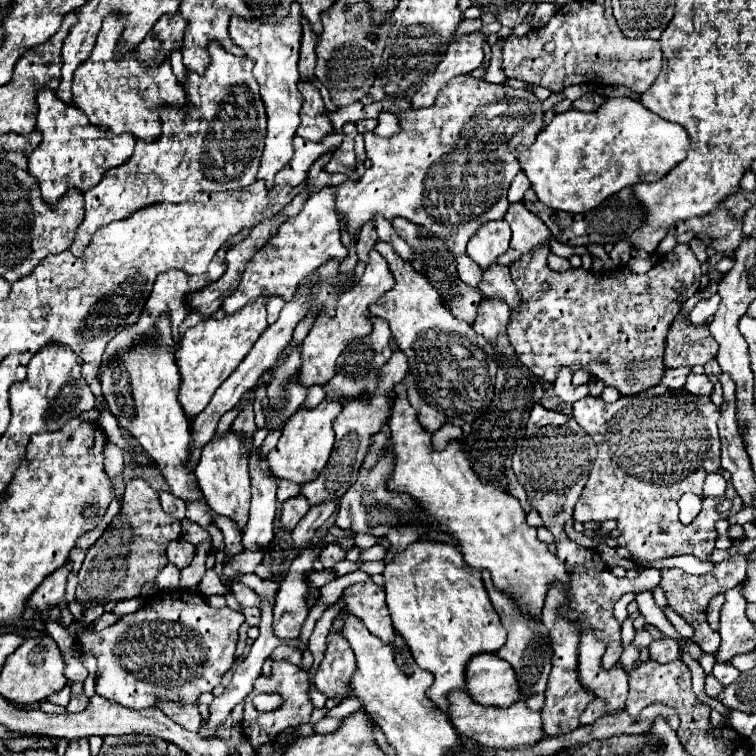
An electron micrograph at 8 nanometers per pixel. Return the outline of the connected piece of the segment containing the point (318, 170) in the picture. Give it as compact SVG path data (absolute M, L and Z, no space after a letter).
M325 154L321 156L317 162L313 162L313 166L309 168L309 184L313 190L319 190L319 188L325 188L325 186L333 186L333 184L341 184L345 180L349 180L347 176L343 174L329 174L325 172L325 164L329 162L329 156L331 154Z

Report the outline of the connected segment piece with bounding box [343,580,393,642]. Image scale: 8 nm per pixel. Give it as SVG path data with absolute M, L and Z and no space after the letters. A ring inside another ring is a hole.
M371 580L363 584L353 584L343 592L343 598L347 612L359 616L363 624L385 642L393 640L393 626L385 604L383 586L377 586Z

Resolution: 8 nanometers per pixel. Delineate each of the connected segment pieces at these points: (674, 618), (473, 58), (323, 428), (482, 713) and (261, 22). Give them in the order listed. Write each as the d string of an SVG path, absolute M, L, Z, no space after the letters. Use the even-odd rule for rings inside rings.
M666 606L665 608L665 616L673 622L673 626L677 628L677 632L679 632L681 636L685 636L685 638L693 638L693 636L695 636L695 630L693 630L693 628L691 628L679 614L675 614L669 606Z
M473 32L467 34L455 42L449 44L443 60L437 66L437 72L419 88L419 92L411 98L411 108L423 108L423 106L431 106L437 98L437 94L441 92L441 88L455 78L457 74L469 74L475 68L479 68L479 64L483 62L483 42L487 40L485 34Z
M323 400L315 408L299 408L283 426L283 434L277 446L267 454L267 464L271 472L277 478L293 480L297 484L313 480L323 470L323 466L331 456L331 448L335 444L333 420L339 416L341 410L343 410L341 400Z
M455 690L449 696L451 708L449 708L449 720L463 732L465 738L473 738L481 746L489 748L525 748L525 746L535 746L539 740L545 738L545 732L541 728L541 712L535 712L527 708L525 702L511 704L507 708L495 708L495 706L483 706L477 704L465 690Z
M293 2L291 10L285 18L269 20L269 18L241 18L231 16L229 24L229 36L231 40L241 46L255 62L253 74L255 80L261 86L261 98L267 110L267 136L265 136L265 148L261 156L261 168L257 172L257 178L265 180L265 184L273 186L273 176L289 164L293 158L293 146L291 140L295 136L295 130L299 128L299 110L301 110L301 92L297 88L299 82L299 44L301 44L301 22L299 22L299 4Z

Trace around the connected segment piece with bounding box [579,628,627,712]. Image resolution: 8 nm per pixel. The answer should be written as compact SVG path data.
M583 628L581 646L579 646L579 674L581 684L595 692L597 698L607 702L607 712L617 712L625 708L627 698L627 672L623 668L603 670L601 656L605 644L599 642L589 628Z

